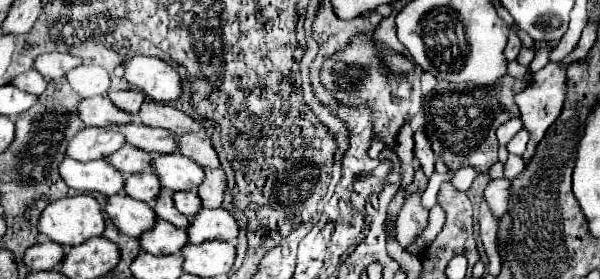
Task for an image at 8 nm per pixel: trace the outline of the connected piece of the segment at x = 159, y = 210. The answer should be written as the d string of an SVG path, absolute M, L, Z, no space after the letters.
M162 191L162 193L158 195L158 199L156 199L154 211L156 211L156 215L158 215L160 219L170 221L172 225L176 225L176 227L180 227L180 229L186 229L188 223L190 223L190 217L182 215L182 213L174 207L172 195L174 195L172 191Z

